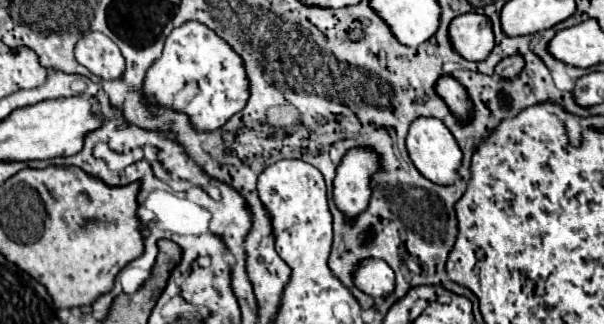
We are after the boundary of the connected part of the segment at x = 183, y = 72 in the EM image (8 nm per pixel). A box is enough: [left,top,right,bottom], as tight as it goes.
[142,22,248,132]

